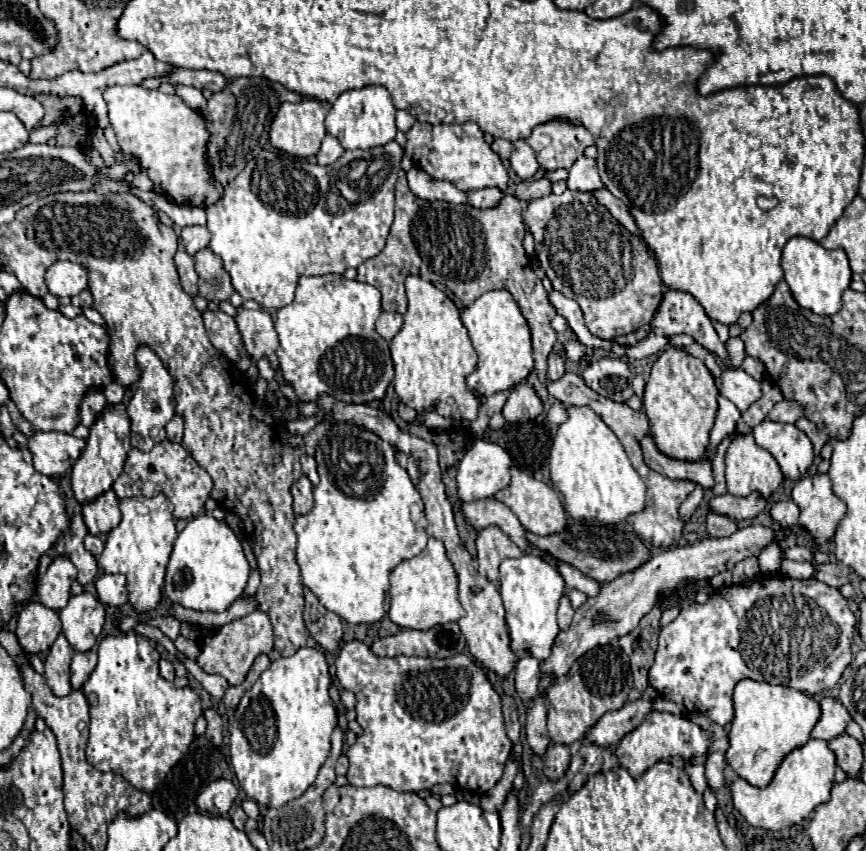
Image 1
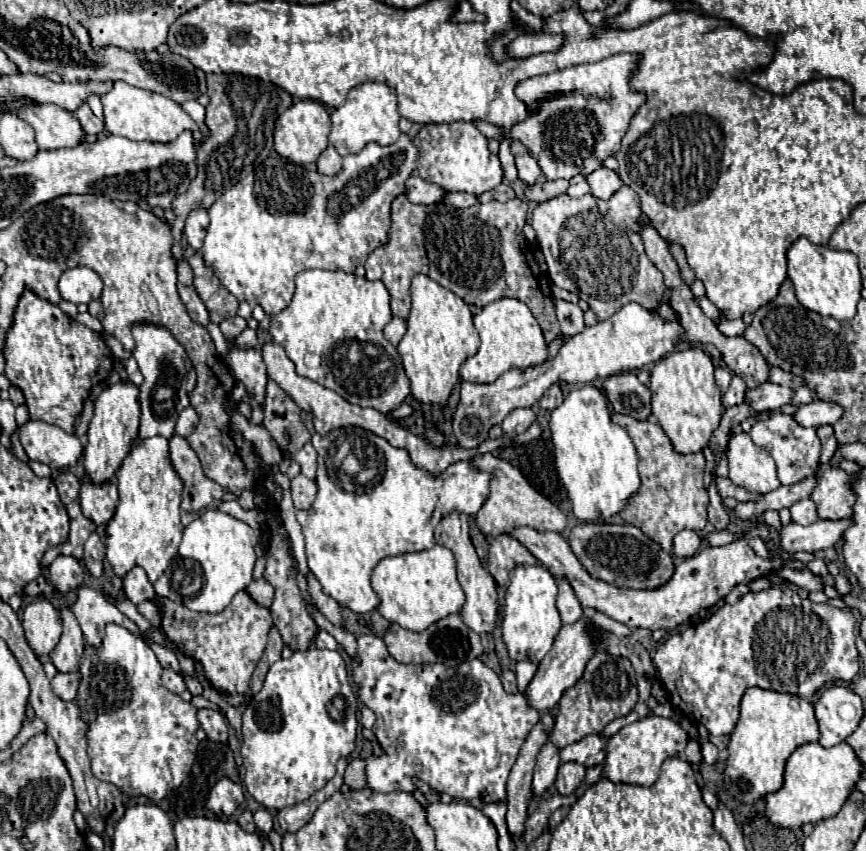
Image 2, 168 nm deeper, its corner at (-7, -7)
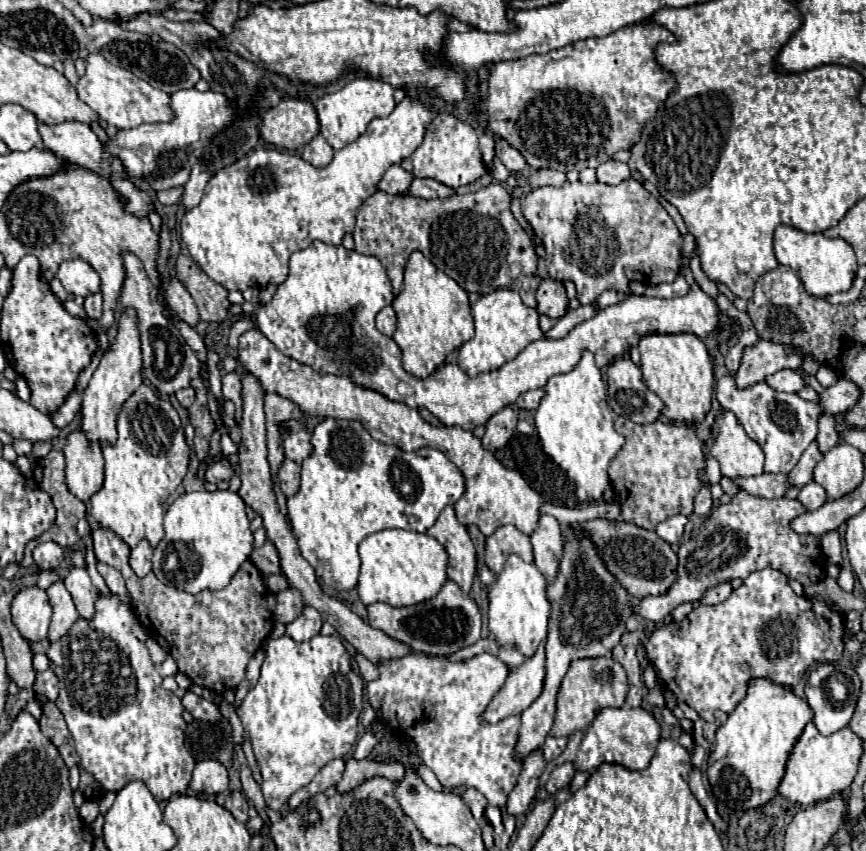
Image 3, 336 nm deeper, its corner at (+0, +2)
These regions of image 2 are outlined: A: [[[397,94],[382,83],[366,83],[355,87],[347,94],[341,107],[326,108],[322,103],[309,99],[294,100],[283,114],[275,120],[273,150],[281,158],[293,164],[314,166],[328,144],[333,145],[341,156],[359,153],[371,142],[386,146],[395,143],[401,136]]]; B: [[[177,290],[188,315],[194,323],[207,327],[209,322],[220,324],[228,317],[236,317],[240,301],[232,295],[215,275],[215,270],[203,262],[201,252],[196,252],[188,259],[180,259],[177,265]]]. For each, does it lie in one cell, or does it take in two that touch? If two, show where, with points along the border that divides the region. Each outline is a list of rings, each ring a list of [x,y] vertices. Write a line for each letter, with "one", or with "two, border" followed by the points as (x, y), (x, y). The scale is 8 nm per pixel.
A: two, border (330, 111), (330, 127), (328, 143)
B: two, border (186, 259), (192, 271), (192, 285), (204, 305), (210, 321)

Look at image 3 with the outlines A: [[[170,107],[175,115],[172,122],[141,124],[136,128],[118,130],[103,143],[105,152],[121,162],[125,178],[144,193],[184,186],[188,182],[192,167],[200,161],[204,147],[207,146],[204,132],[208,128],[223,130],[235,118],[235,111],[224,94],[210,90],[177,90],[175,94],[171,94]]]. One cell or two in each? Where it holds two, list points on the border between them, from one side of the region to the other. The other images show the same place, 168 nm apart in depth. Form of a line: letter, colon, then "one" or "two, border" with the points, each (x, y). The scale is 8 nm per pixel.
A: one

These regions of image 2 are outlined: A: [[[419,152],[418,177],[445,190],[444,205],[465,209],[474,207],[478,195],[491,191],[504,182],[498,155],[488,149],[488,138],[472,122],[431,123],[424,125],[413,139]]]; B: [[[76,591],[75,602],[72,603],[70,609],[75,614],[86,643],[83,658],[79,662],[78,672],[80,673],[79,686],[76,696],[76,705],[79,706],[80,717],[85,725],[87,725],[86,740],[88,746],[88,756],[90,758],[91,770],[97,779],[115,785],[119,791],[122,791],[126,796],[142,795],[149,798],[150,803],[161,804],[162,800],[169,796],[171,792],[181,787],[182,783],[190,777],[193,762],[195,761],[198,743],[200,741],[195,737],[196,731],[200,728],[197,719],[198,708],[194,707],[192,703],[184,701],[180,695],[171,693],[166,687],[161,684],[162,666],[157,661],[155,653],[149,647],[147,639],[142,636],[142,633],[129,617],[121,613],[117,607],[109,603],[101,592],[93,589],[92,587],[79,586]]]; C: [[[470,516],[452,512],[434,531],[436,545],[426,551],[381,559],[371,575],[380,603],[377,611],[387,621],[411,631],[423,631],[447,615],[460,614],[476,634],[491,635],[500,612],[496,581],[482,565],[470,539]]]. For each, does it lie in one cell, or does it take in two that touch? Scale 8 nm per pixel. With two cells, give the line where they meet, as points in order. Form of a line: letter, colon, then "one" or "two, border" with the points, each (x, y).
A: two, border (445, 192), (463, 191), (476, 196)
B: two, border (142, 637), (121, 624), (109, 622), (105, 626), (100, 643), (86, 646)
C: two, border (436, 544), (445, 546), (455, 559), (457, 580), (464, 594), (459, 610), (460, 613)

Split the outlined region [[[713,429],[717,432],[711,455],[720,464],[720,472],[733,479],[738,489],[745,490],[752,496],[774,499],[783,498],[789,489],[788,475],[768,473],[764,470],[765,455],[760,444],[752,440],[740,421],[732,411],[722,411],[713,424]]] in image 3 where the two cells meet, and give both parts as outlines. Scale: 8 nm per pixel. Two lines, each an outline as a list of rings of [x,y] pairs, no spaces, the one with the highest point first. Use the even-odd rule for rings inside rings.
[[[722,411],[713,424],[717,432],[711,455],[728,478],[760,476],[764,473],[765,455],[752,440],[732,411]]]
[[[764,472],[760,476],[733,478],[738,489],[745,490],[752,496],[774,499],[783,498],[789,489],[788,475]]]

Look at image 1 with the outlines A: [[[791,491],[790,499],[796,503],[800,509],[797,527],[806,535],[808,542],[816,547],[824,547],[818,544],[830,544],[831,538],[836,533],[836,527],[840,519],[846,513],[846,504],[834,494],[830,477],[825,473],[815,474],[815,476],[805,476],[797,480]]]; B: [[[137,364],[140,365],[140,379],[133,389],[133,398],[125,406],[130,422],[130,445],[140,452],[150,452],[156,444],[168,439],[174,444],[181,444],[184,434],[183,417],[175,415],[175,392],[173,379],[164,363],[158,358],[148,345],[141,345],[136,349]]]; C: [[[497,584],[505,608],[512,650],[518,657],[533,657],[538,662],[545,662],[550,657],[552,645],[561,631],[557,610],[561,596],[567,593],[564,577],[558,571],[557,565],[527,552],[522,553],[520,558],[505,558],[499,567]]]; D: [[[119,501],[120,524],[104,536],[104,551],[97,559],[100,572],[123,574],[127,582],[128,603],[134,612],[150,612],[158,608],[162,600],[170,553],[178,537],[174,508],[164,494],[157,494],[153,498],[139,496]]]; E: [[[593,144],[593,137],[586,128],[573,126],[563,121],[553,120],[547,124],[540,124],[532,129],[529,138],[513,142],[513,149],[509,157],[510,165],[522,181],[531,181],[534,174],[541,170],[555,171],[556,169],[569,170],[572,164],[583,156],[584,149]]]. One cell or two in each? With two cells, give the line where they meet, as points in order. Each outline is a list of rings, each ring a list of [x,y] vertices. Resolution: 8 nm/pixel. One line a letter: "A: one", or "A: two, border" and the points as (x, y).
A: one
B: two, border (174, 414), (164, 427), (167, 438)
C: one
D: one
E: two, border (525, 140), (535, 153), (536, 161), (540, 167)

